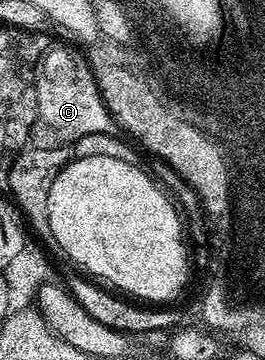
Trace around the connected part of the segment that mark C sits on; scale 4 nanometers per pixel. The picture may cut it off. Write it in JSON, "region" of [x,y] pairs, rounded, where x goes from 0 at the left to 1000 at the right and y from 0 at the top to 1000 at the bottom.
{"region":[[[204,122],[162,150],[132,194],[136,336],[117,356],[113,406],[140,417],[249,411],[313,383],[453,367],[377,261],[332,161],[268,131]]]}

